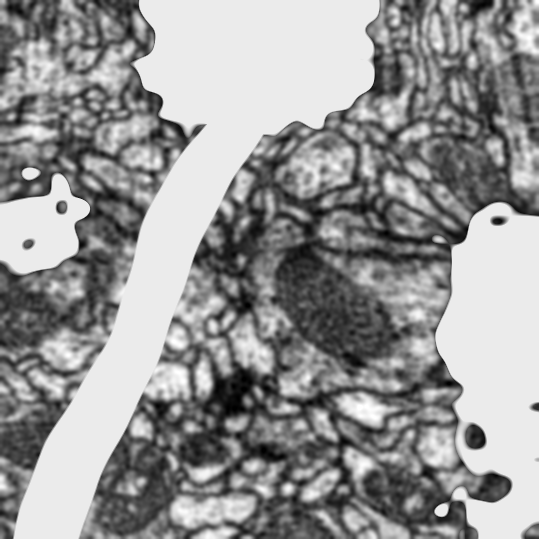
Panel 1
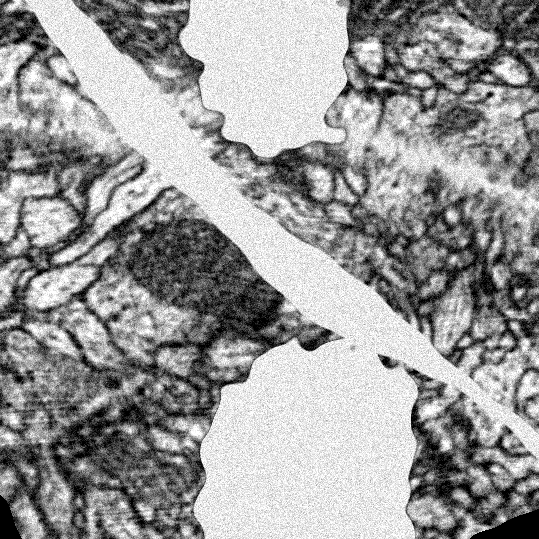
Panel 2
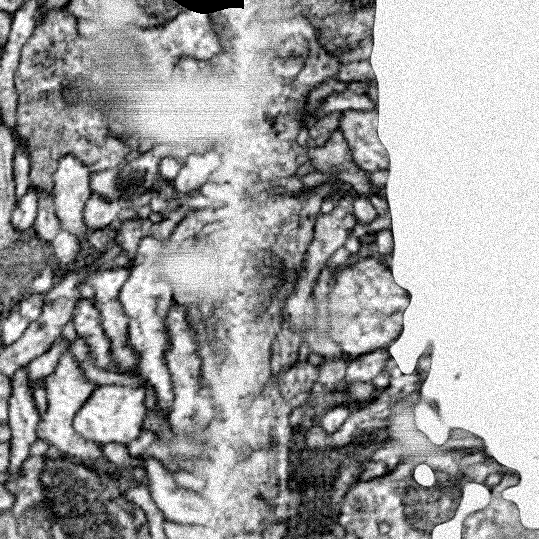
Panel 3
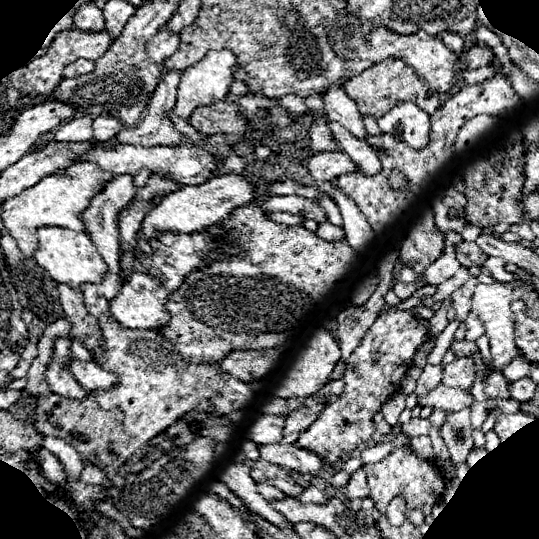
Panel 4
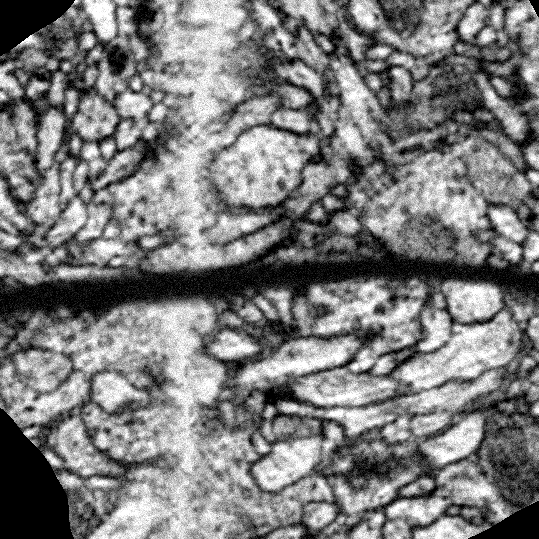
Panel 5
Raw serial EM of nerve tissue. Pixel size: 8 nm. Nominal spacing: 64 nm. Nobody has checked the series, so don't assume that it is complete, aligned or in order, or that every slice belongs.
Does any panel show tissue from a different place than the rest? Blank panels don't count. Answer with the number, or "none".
none

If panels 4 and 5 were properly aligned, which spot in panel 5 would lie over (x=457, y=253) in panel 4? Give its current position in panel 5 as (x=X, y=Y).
(x=62, y=272)

